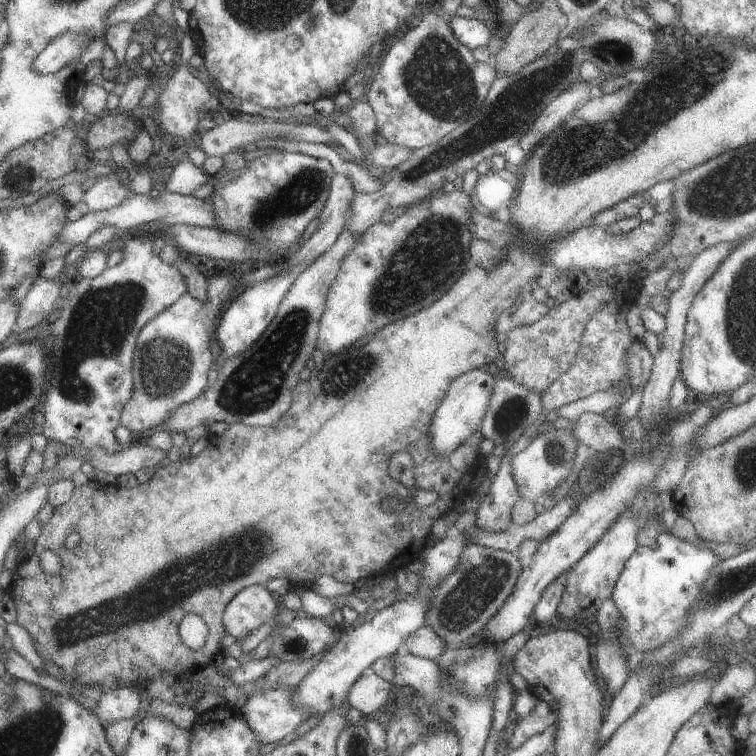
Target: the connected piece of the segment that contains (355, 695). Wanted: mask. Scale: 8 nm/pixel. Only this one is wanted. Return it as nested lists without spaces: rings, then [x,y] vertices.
[[[363,674],[349,686],[347,702],[355,712],[363,716],[363,720],[367,720],[389,706],[391,692],[393,688],[375,674]]]

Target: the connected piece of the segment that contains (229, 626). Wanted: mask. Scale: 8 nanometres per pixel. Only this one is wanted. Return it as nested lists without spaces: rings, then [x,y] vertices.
[[[265,584],[247,586],[237,592],[223,610],[223,630],[233,638],[255,630],[275,614],[275,600]]]

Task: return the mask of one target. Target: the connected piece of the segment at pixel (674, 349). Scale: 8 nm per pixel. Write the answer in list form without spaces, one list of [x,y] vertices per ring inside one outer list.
[[[735,240],[735,242],[727,242],[727,244],[719,244],[719,246],[713,246],[713,248],[707,248],[703,250],[701,254],[697,254],[691,262],[687,264],[679,264],[675,268],[669,268],[669,274],[667,274],[667,280],[669,278],[679,278],[679,288],[675,292],[671,292],[669,296],[669,308],[667,308],[667,314],[665,314],[665,330],[657,336],[659,338],[659,352],[655,356],[651,356],[651,370],[649,370],[649,376],[647,376],[647,384],[643,388],[643,398],[641,398],[641,406],[639,406],[639,412],[637,412],[637,418],[641,420],[641,424],[645,426],[649,422],[649,418],[653,414],[659,414],[661,410],[667,410],[667,400],[669,400],[669,392],[671,392],[671,386],[675,384],[675,380],[679,378],[679,358],[681,358],[681,344],[683,344],[683,334],[685,334],[685,316],[687,312],[691,310],[691,302],[693,302],[693,296],[701,290],[701,286],[705,284],[705,280],[715,272],[715,268],[719,266],[719,262],[731,252],[731,248],[735,248],[741,240]]]

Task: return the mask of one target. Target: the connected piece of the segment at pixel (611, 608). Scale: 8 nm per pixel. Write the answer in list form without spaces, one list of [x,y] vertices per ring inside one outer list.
[[[611,596],[599,604],[593,620],[595,620],[595,626],[599,630],[603,630],[603,634],[605,634],[605,644],[597,646],[595,672],[601,678],[607,694],[613,698],[619,692],[619,688],[627,682],[627,668],[621,660],[621,652],[613,646],[613,642],[607,634],[609,630],[615,628],[615,622],[617,622],[617,612],[615,612],[615,604],[613,604]]]

